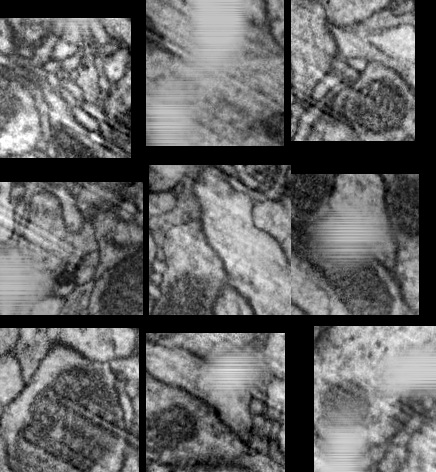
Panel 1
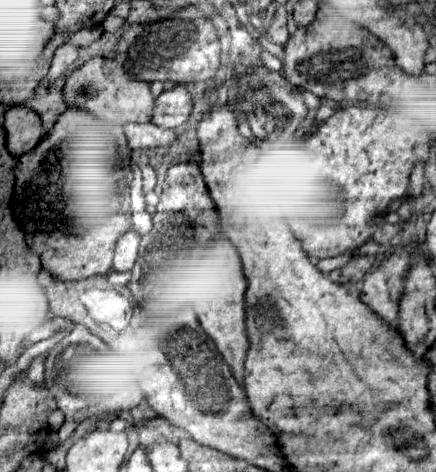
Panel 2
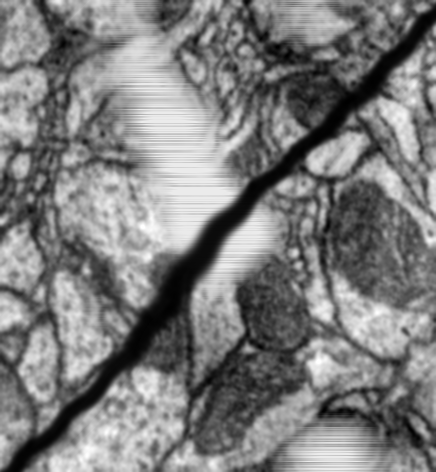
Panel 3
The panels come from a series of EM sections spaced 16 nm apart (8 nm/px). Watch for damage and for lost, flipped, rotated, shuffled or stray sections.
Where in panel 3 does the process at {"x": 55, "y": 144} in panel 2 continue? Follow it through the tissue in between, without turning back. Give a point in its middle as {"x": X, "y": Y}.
{"x": 390, "y": 262}

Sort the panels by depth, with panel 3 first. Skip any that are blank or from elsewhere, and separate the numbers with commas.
3, 1, 2

